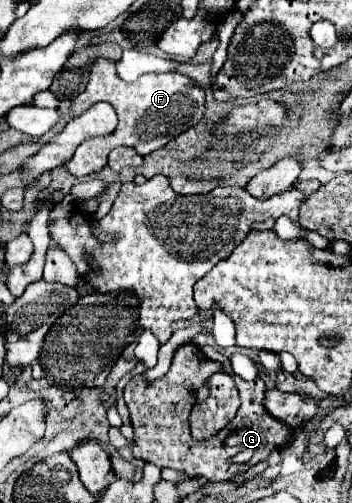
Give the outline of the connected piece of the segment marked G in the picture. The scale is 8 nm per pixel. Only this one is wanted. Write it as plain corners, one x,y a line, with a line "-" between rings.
184,344
176,350
174,354
174,360
172,360
172,366
168,370
166,376
154,380
152,384
146,384
144,376
138,374
134,376
128,386
124,388
124,400
128,404
128,410
130,410
130,420
132,420
132,426
134,426
134,442
128,444
128,440
120,434
118,428
110,428
110,444
114,444
116,448
124,448
124,446
130,446
134,456
142,458
144,462
152,462
156,464
158,468
174,468
174,470
184,470
190,478
196,478
196,476
202,476
206,478
208,482
226,482
226,480
232,480
234,476
246,472
250,466
262,462
268,458
268,454
276,448
284,448
290,438
292,438
292,428
284,426
282,422
276,422
268,412
264,412
264,382
260,378
252,380
252,382
246,382
242,380
240,376
234,375
233,380
238,392
240,392
240,410
236,414
236,418
226,426
222,428
216,436
212,436
210,440
194,440
192,434
190,434
190,410
194,406
194,398
196,398
196,390
200,388
200,384
208,378
208,374
214,374
214,372
220,372
220,364
212,362
212,360
206,360
202,356
202,352
194,346
194,344

